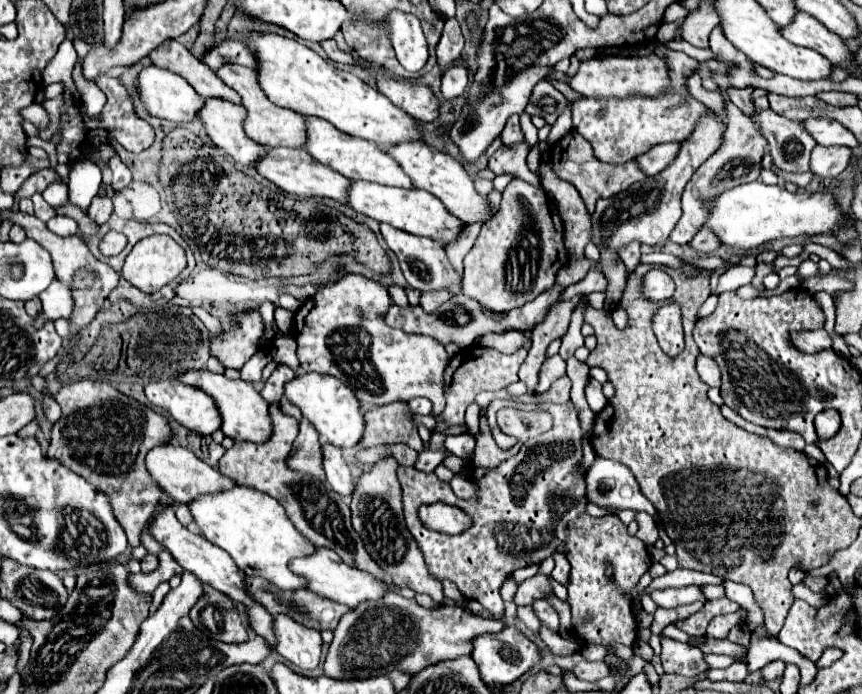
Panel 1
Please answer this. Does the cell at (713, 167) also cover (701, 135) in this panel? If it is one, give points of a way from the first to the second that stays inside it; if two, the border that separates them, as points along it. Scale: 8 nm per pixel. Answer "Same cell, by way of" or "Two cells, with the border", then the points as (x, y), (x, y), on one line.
Two cells, with the border (689, 181), (694, 172), (708, 158), (711, 158), (712, 154), (715, 154), (716, 150), (724, 143), (727, 124)

